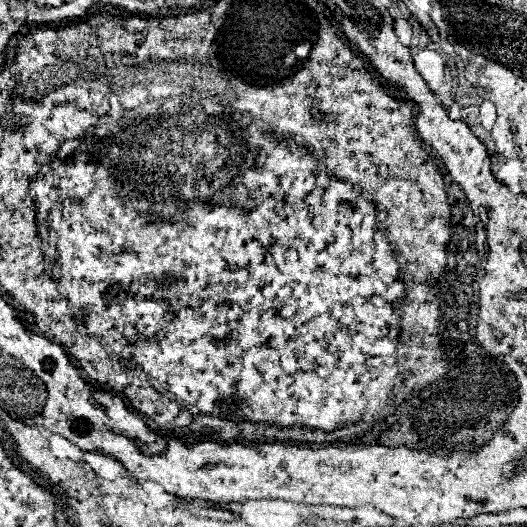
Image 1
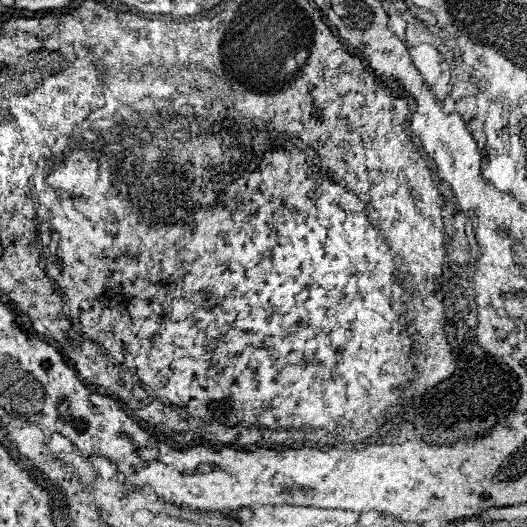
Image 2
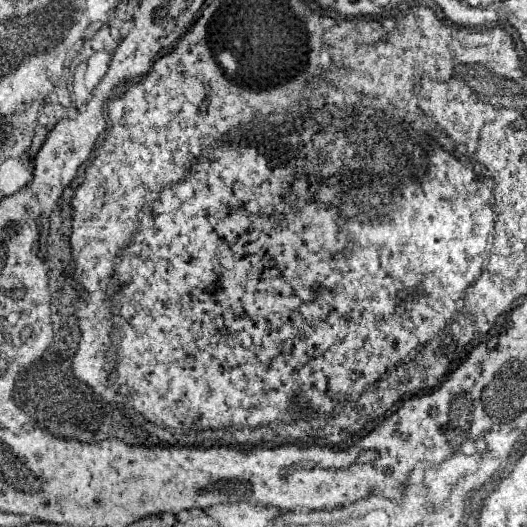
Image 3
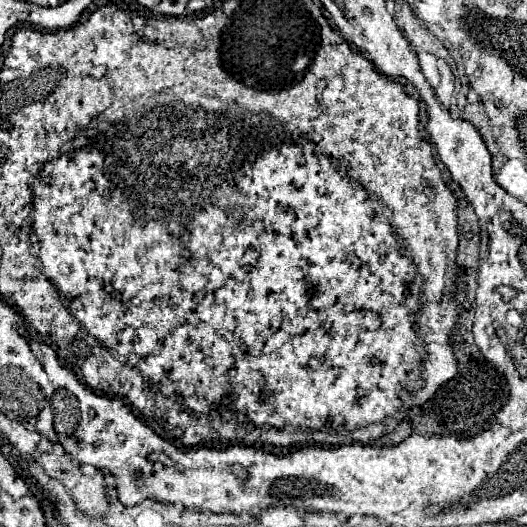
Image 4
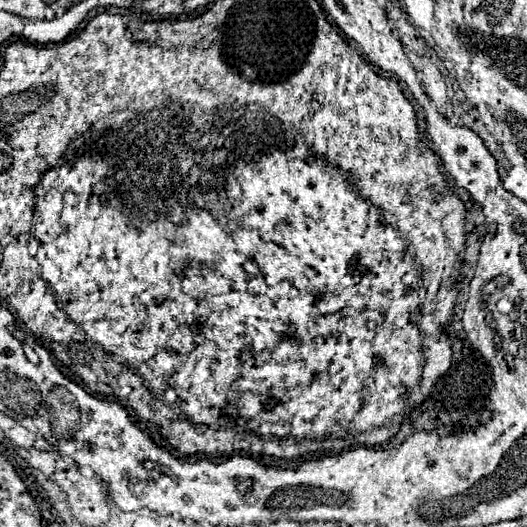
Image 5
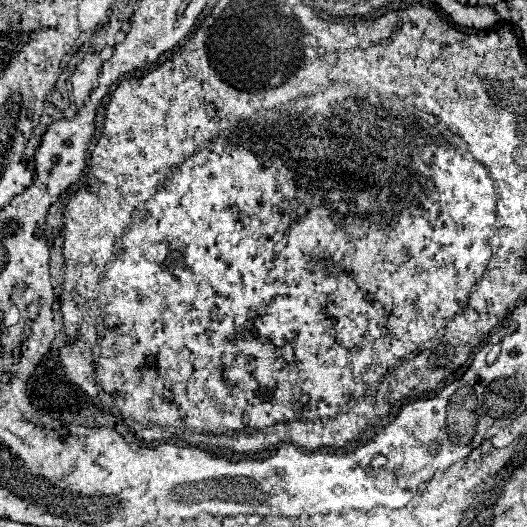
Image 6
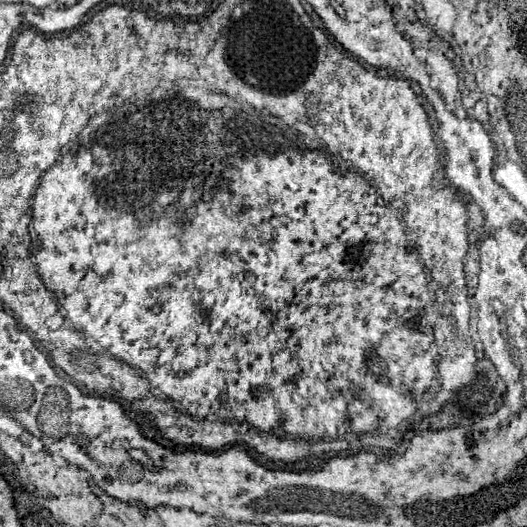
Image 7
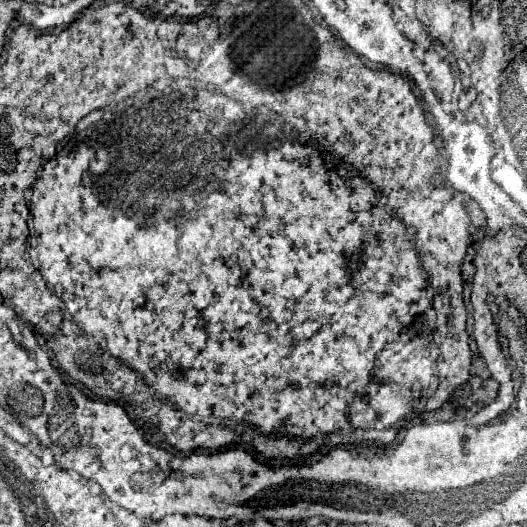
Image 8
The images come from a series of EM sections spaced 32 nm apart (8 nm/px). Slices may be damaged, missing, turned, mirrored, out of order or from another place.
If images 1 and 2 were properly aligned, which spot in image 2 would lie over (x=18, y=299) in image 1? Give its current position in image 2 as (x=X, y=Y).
(x=16, y=300)

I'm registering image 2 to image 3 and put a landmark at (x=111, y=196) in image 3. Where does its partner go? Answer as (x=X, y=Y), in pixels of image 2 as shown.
(x=404, y=196)

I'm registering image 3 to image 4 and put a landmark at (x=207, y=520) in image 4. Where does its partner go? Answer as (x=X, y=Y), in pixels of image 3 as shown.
(x=319, y=520)

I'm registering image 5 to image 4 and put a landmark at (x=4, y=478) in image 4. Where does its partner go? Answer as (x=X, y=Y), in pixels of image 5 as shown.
(x=3, y=475)

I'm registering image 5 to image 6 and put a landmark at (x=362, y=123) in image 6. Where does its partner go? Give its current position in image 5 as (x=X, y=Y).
(x=161, y=125)

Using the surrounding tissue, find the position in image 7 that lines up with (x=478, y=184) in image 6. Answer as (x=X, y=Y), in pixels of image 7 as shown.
(x=50, y=190)

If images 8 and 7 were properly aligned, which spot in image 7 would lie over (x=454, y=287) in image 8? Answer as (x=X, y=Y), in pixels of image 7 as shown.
(x=457, y=285)

